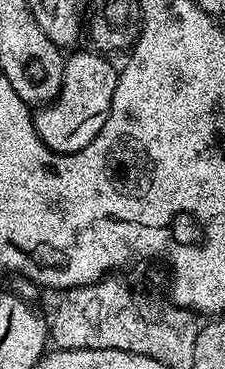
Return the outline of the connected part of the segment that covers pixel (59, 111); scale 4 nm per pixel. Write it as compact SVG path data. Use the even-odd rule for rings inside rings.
M97 51L92 52L74 52L74 57L70 56L66 60L63 87L59 95L52 103L40 106L33 113L35 131L39 131L39 139L43 139L43 143L47 143L47 147L51 147L51 151L56 153L74 153L87 147L87 143L91 143L91 139L99 135L103 123L107 123L109 118L119 69L105 58L108 56Z

